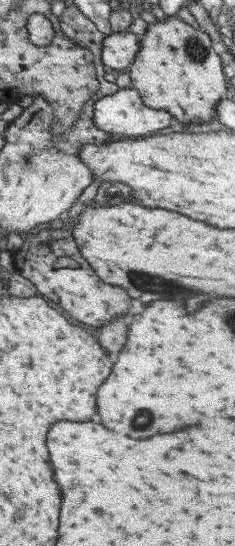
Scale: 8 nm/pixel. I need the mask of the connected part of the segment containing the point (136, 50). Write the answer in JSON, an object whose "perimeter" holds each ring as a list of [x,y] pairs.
{"perimeter":[[[112,32],[103,41],[102,60],[104,65],[114,70],[128,71],[140,53],[141,39],[135,33]]]}

